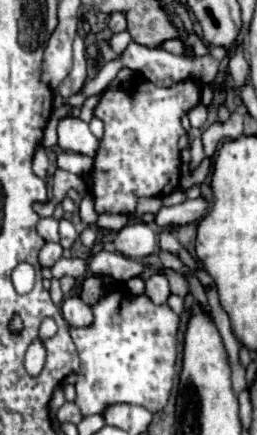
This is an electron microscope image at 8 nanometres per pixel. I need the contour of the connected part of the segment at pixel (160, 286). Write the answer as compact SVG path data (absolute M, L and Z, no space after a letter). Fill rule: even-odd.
M156 272L146 280L146 294L152 298L152 302L162 304L168 300L170 296L170 286L168 286L168 278L164 272Z

